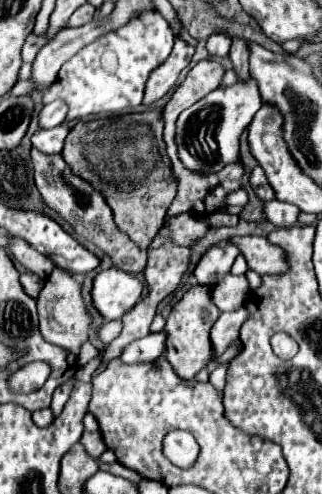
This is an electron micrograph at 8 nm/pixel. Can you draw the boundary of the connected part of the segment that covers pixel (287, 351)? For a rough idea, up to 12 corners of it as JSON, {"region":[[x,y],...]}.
{"region":[[285,333],[273,335],[271,345],[281,359],[297,353],[295,341]]}

